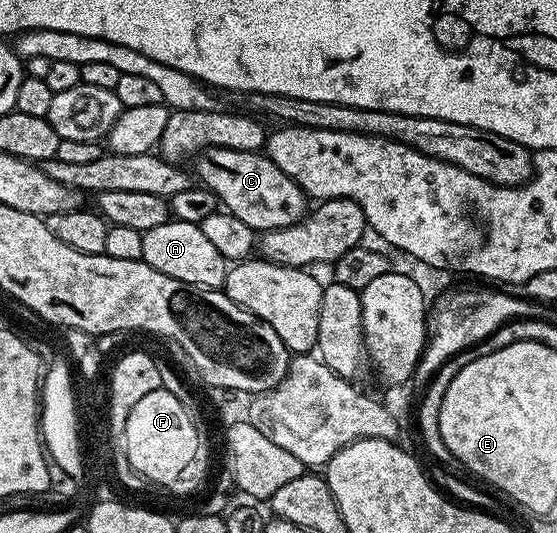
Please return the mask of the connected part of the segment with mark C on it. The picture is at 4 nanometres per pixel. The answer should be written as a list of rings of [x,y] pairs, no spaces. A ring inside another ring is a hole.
[[[203,148],[194,157],[193,163],[195,163],[193,172],[198,183],[204,188],[211,189],[211,193],[219,199],[220,205],[237,218],[241,218],[241,222],[245,222],[245,226],[249,226],[256,234],[293,226],[303,219],[308,211],[309,197],[299,189],[297,182],[293,182],[293,178],[289,178],[289,174],[285,174],[285,170],[278,168],[262,151]]]

